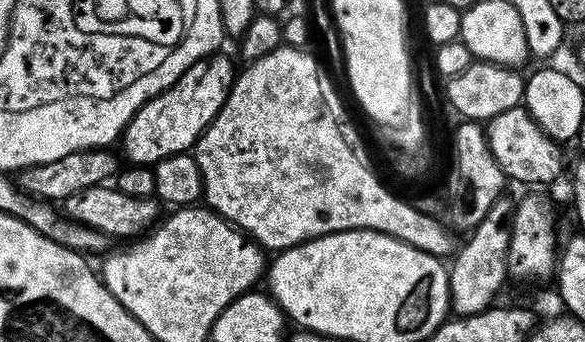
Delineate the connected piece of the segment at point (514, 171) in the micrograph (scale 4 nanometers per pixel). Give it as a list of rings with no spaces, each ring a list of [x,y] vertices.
[[[524,106],[507,109],[507,113],[499,113],[499,117],[488,120],[485,135],[489,139],[489,148],[499,161],[499,169],[503,169],[506,180],[517,183],[553,183],[561,175],[565,167],[565,155],[561,152],[562,144],[546,133]]]

